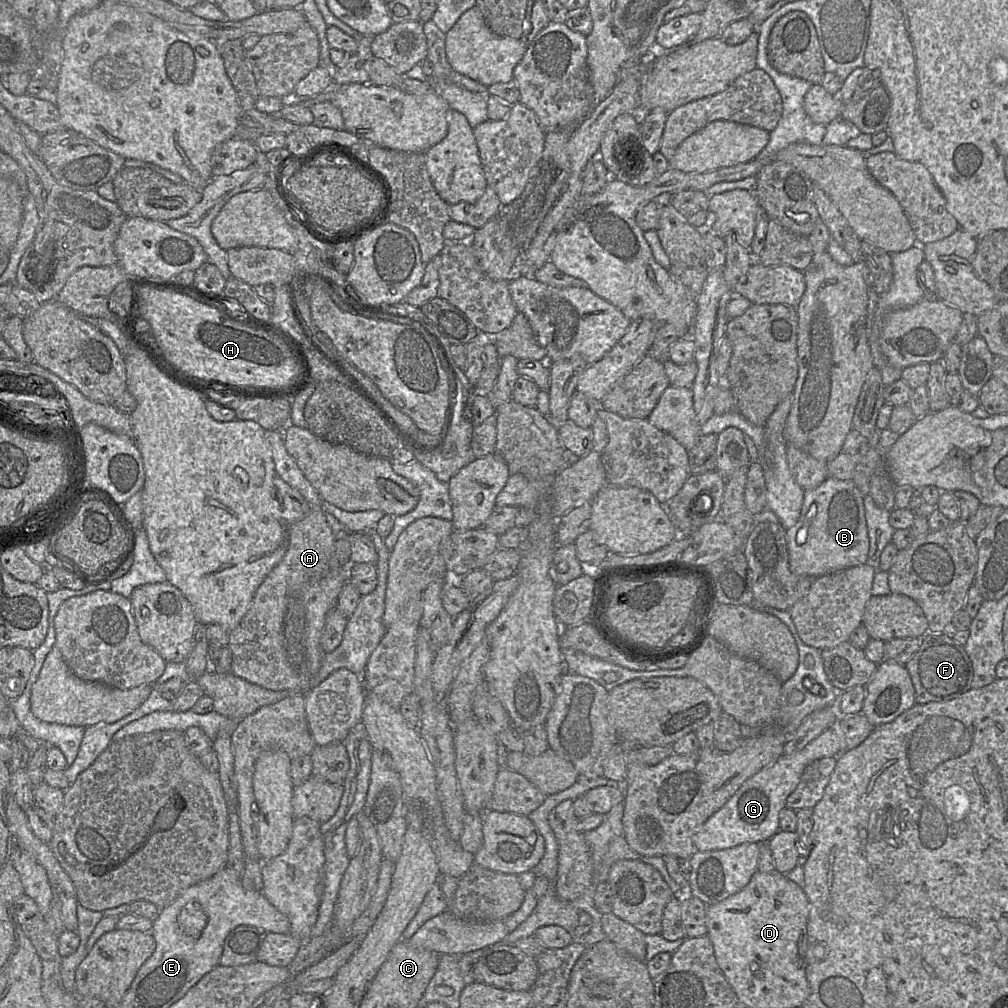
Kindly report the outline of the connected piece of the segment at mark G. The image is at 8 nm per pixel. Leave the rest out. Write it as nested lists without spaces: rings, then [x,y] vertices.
[[[836,727],[822,732],[802,750],[792,755],[781,755],[774,763],[748,778],[733,796],[692,836],[696,851],[722,850],[745,842],[769,840],[779,831],[779,815],[786,807],[787,797],[797,787],[801,775],[811,762],[823,757],[836,757],[843,750],[843,737]]]

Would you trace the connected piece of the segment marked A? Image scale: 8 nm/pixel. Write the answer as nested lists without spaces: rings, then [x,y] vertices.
[[[265,431],[265,441],[266,445],[271,452],[271,456],[273,462],[275,464],[275,470],[277,476],[283,479],[286,483],[288,483],[292,488],[296,489],[300,492],[300,494],[305,498],[307,503],[309,504],[309,513],[301,520],[291,524],[288,526],[288,548],[283,557],[283,559],[271,570],[271,572],[267,575],[264,581],[260,584],[257,590],[254,593],[251,604],[240,620],[239,624],[231,631],[227,632],[228,634],[228,643],[227,647],[231,651],[231,673],[249,683],[258,685],[268,690],[272,691],[292,691],[292,692],[306,692],[311,688],[311,683],[317,674],[318,670],[321,667],[323,657],[325,652],[321,646],[321,638],[323,635],[323,630],[326,624],[326,616],[328,612],[335,606],[337,599],[345,585],[348,581],[348,570],[347,568],[352,564],[351,563],[351,545],[348,541],[348,534],[355,532],[347,532],[334,536],[331,528],[326,522],[324,510],[322,509],[321,497],[315,488],[311,485],[311,483],[304,476],[303,472],[299,469],[294,458],[287,452],[285,444],[284,444],[284,433],[283,431]]]

